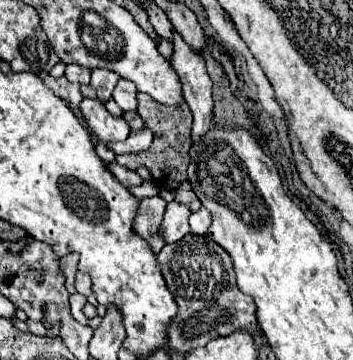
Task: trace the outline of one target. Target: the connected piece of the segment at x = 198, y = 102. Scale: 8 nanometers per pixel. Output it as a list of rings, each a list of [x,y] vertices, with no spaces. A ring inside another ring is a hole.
[[[173,32],[173,58],[171,66],[181,78],[185,102],[191,108],[193,114],[193,126],[191,126],[191,138],[197,144],[211,128],[213,120],[213,98],[211,98],[211,78],[205,70],[205,60],[201,54],[195,54],[189,50],[189,44],[183,42],[183,38]]]

